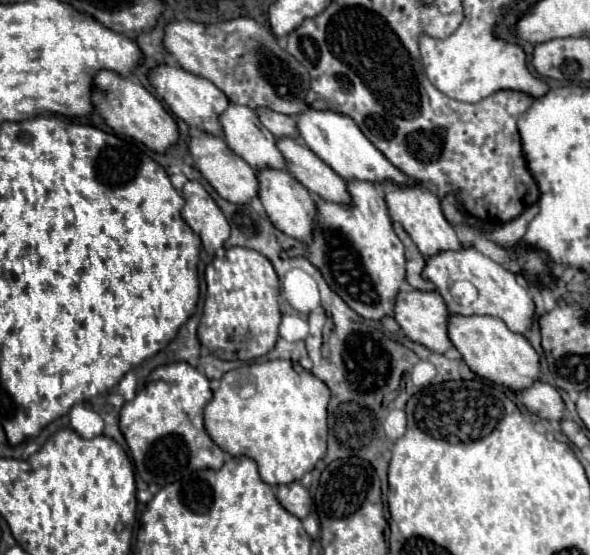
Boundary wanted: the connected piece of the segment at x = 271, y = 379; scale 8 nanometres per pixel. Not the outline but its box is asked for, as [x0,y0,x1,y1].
[204,360,330,486]

